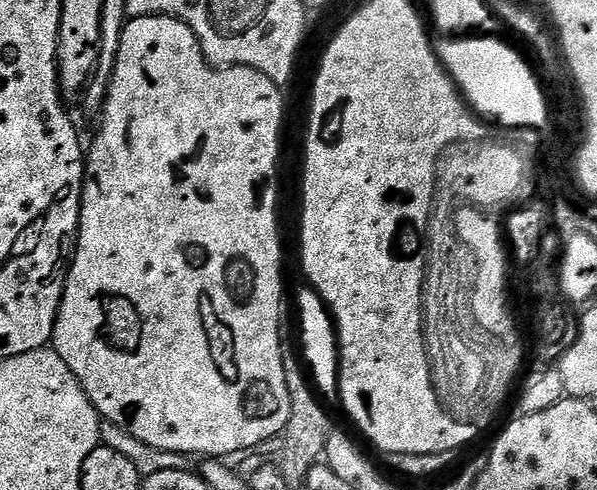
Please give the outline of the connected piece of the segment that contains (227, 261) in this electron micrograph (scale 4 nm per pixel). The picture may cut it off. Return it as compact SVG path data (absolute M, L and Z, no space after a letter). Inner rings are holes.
M133 17L128 20L121 35L121 47L117 51L114 77L107 92L107 102L101 110L103 122L99 125L99 134L95 142L89 145L85 157L85 176L83 179L83 206L79 212L79 241L75 244L75 256L71 258L71 268L67 271L67 282L63 292L63 302L59 308L59 317L55 320L53 348L61 359L73 371L73 375L81 383L85 395L93 403L100 418L104 422L112 421L119 429L127 429L131 437L136 437L143 445L151 449L160 449L163 453L200 453L203 459L227 459L230 453L246 454L255 451L258 445L266 443L286 430L291 414L291 396L285 379L285 363L283 362L283 340L281 339L281 319L284 317L285 300L283 301L283 254L284 243L275 245L275 133L279 133L279 97L284 93L280 86L271 82L261 71L243 66L235 68L235 73L211 73L207 65L203 65L203 48L199 36L175 17Z

